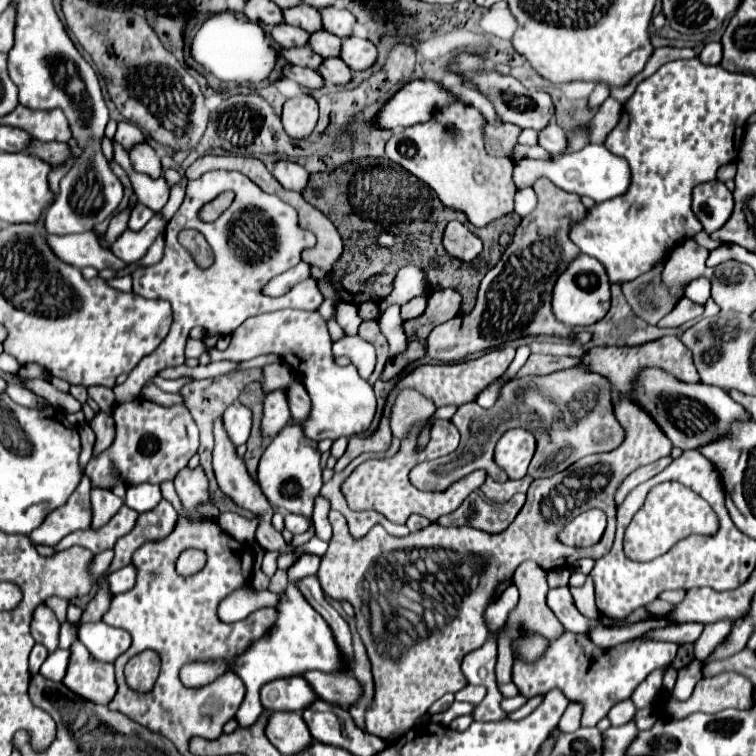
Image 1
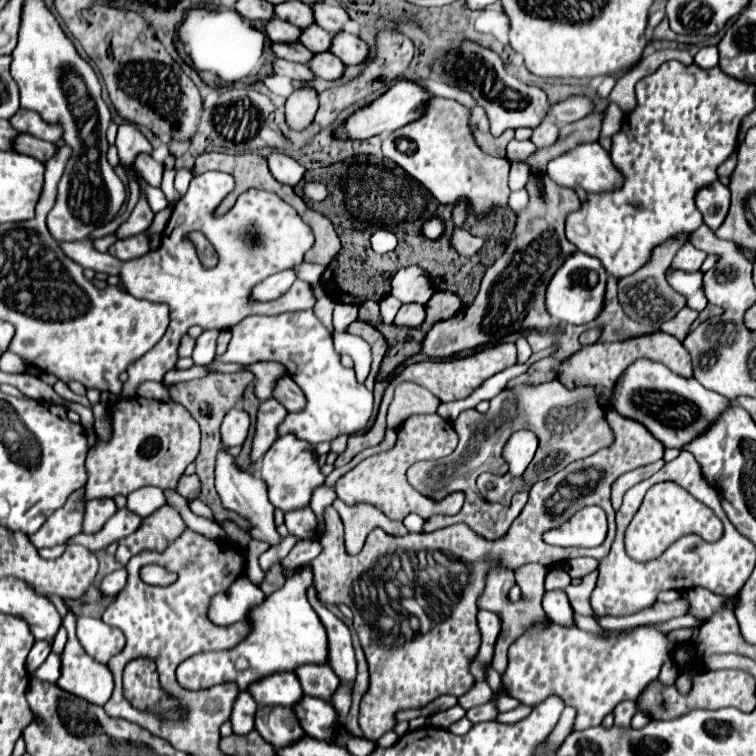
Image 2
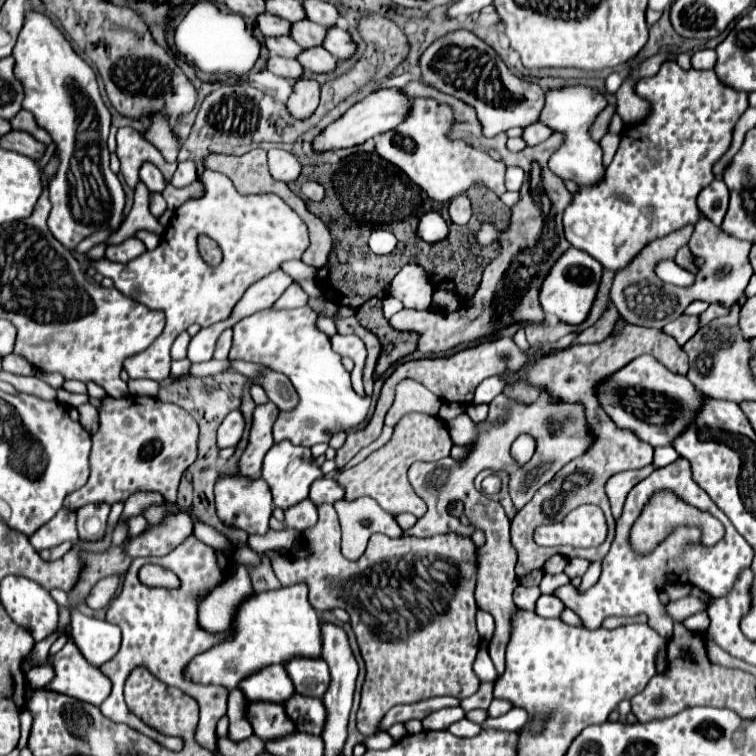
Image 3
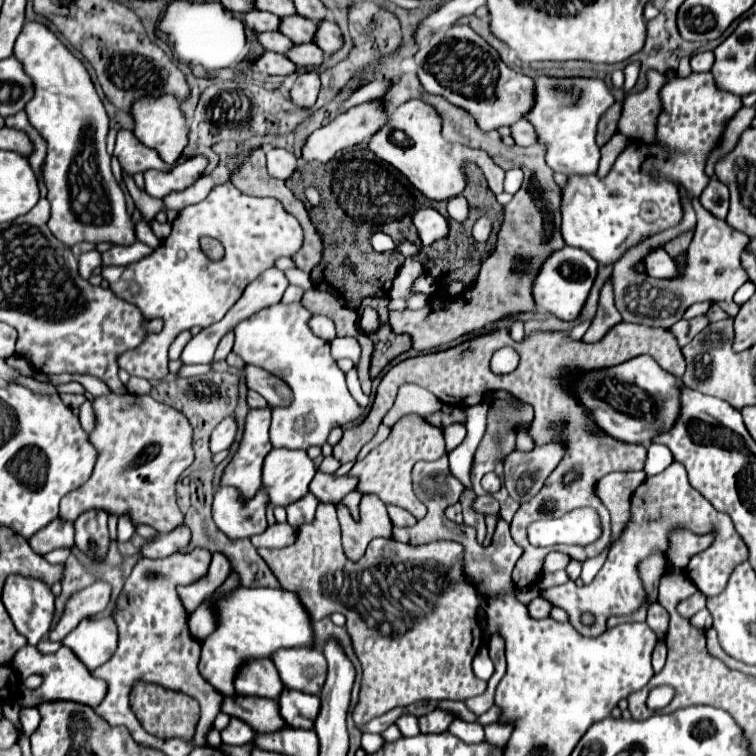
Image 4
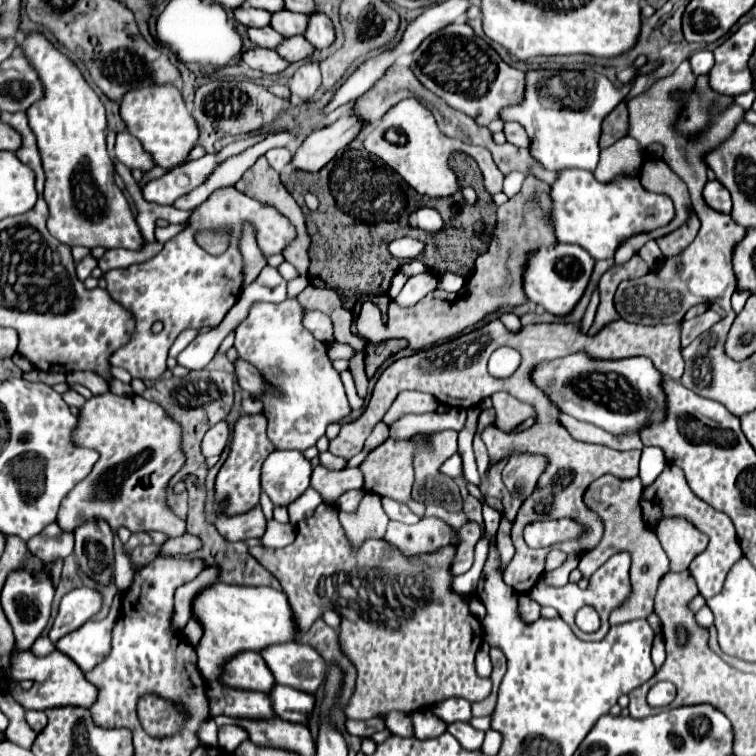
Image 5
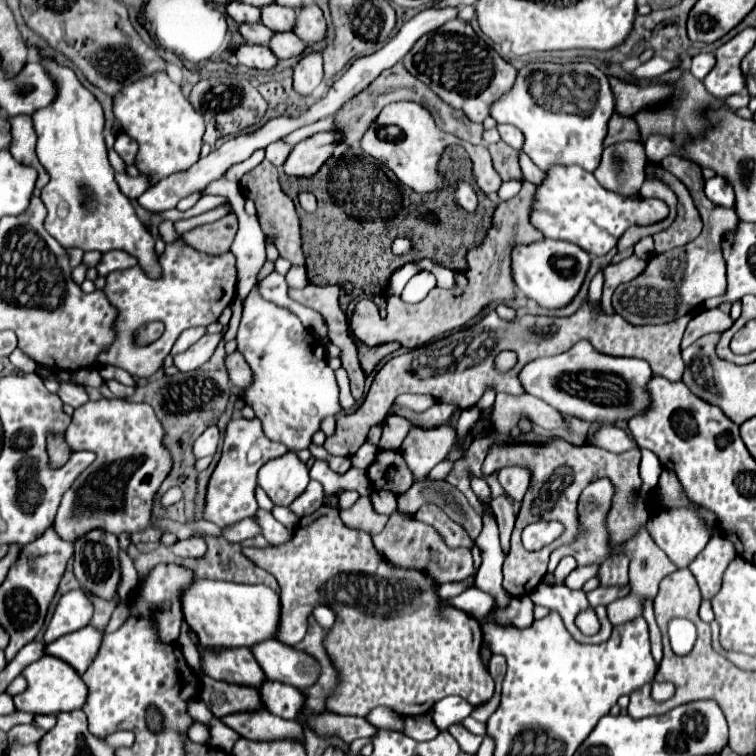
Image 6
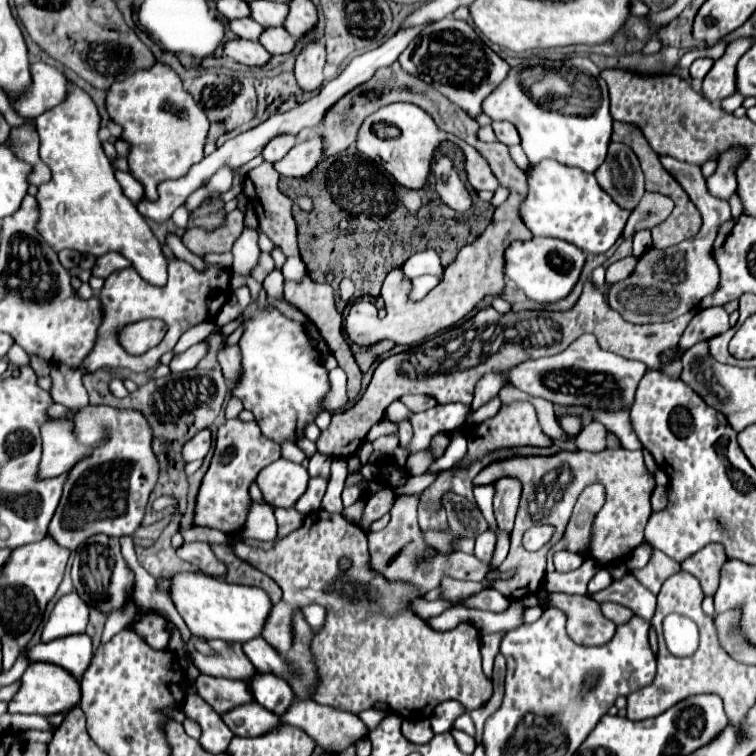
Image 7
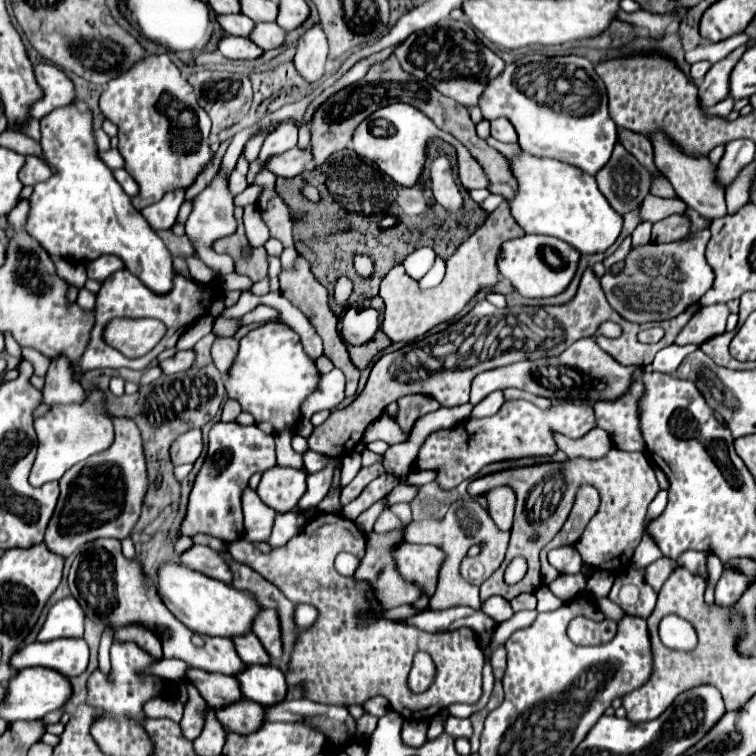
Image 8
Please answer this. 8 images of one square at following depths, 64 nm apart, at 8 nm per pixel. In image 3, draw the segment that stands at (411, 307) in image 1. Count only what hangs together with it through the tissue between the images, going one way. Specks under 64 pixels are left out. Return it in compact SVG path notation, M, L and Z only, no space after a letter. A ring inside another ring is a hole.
M418 82L404 86L404 92L414 98L424 96L424 98L436 98L438 102L448 102L456 114L454 138L456 136L464 138L474 148L488 152L496 160L504 160L508 166L524 168L526 180L524 180L524 186L520 188L522 200L512 208L510 228L506 232L498 234L500 242L502 242L502 254L486 266L480 288L474 294L474 298L470 298L466 302L466 308L464 308L464 300L462 300L462 306L454 312L454 316L440 314L434 310L402 308L398 314L394 314L390 318L389 323L392 324L392 328L402 330L402 332L404 330L416 332L420 336L418 350L424 352L426 356L438 356L440 352L452 350L460 344L474 344L480 338L494 338L502 328L508 328L512 324L544 322L544 310L540 308L540 300L538 300L540 284L546 280L548 272L552 270L552 264L556 264L556 260L570 248L568 240L564 238L564 230L562 230L562 212L572 202L572 192L568 192L564 182L548 170L548 158L564 142L564 136L552 134L550 140L546 140L538 146L526 148L524 152L512 154L512 152L508 152L508 148L504 144L504 140L506 143L508 140L507 134L506 136L500 134L496 138L486 138L482 134L480 120L476 116L476 110L470 104L462 104L462 100L456 100L454 96L442 94L434 88L422 86ZM536 176L542 176L540 186L536 186ZM544 200L548 204L546 210L544 210Z

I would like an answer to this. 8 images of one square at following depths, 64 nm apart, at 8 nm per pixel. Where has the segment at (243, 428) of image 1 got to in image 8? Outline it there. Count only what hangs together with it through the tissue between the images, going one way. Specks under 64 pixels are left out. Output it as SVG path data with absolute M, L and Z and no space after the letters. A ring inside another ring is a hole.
M190 430L182 436L176 438L176 442L172 444L170 452L172 452L172 462L178 464L186 464L186 462L196 462L200 458L204 450L204 436L202 430Z

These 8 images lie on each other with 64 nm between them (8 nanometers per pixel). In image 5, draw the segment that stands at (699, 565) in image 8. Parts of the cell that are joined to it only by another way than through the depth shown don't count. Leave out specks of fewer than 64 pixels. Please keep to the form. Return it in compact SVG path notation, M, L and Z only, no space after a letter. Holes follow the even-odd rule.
M674 464L666 466L662 470L662 474L650 486L646 486L642 490L640 508L642 508L642 520L644 520L648 530L654 530L654 526L660 524L662 516L668 516L668 518L688 518L700 532L710 536L708 548L692 560L690 574L694 576L698 590L706 600L716 596L720 592L720 588L724 586L726 574L732 568L732 564L736 564L736 560L740 560L744 556L740 542L736 540L736 530L734 530L732 520L726 514L704 504L704 500L696 498L694 492L688 488L688 482L684 480L684 472L680 468L676 468Z

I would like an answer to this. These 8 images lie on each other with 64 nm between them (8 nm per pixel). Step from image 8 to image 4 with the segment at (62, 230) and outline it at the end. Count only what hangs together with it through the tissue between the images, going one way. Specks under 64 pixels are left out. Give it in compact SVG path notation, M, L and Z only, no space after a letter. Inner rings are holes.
M26 22L16 46L14 56L20 60L24 72L32 78L34 96L26 104L26 114L30 124L46 138L48 154L44 180L48 188L48 200L52 204L52 216L48 220L48 228L52 234L66 246L74 246L78 242L114 242L114 244L132 244L134 224L126 212L124 192L110 170L110 154L106 152L106 134L108 134L108 114L104 104L92 84L92 78L84 64L58 40L58 36L40 22Z

